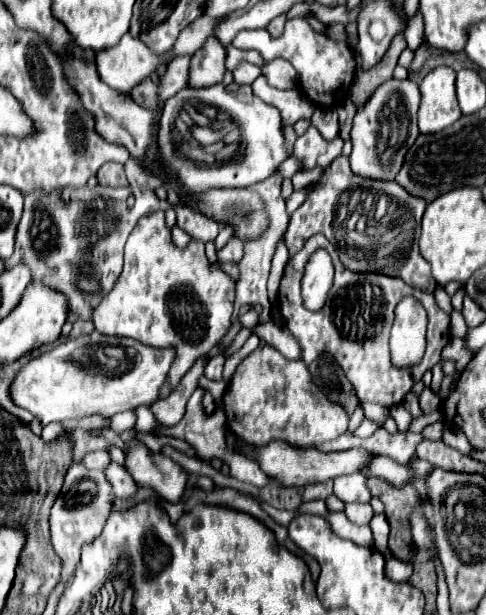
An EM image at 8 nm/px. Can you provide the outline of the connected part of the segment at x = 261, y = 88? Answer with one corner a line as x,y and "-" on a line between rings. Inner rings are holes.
264,75
252,83
252,89
264,103
280,109
284,125
294,125
298,119
310,119
314,113
314,103
306,99
302,91
276,91
268,85

